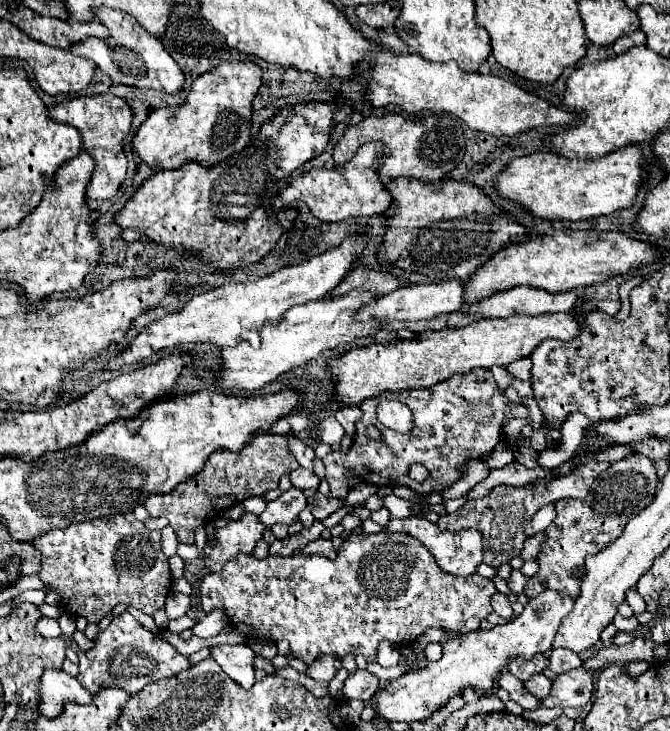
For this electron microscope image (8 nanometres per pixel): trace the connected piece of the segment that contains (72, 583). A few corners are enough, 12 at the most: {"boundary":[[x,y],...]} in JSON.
{"boundary":[[131,511],[33,539],[65,611],[153,615],[171,591],[161,533]]}

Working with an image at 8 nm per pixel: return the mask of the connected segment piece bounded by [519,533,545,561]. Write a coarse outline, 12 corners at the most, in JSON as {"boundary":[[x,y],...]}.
{"boundary":[[545,533],[525,541],[523,561],[537,559]]}

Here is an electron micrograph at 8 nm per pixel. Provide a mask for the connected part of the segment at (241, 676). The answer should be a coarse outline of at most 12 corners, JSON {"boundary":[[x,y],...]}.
{"boundary":[[211,647],[211,657],[243,689],[255,683],[253,649]]}

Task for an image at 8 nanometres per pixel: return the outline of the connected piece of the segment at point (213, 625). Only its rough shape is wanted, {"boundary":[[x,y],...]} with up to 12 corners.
{"boundary":[[221,609],[205,615],[191,631],[197,637],[213,637],[227,627]]}

